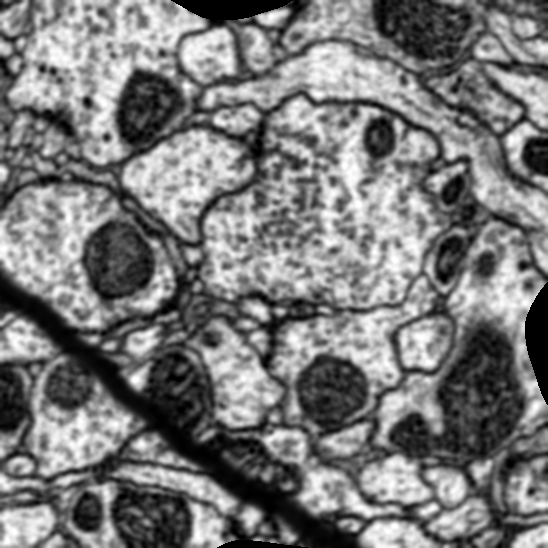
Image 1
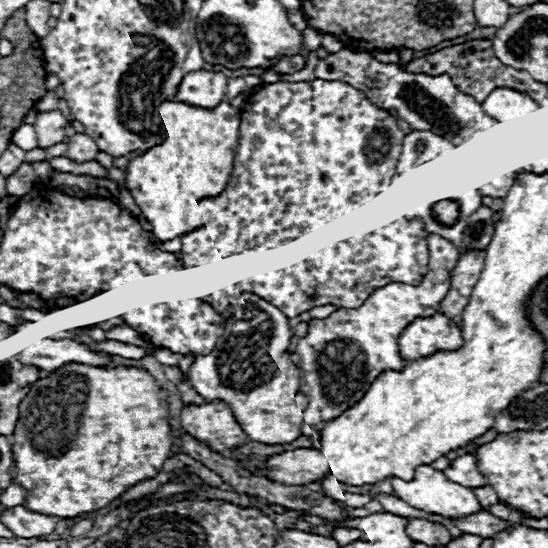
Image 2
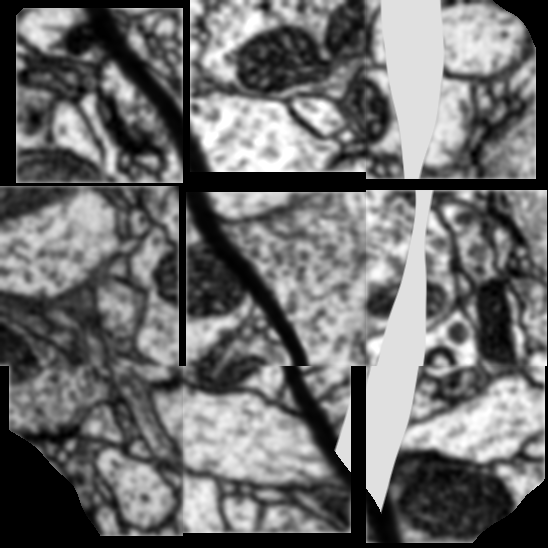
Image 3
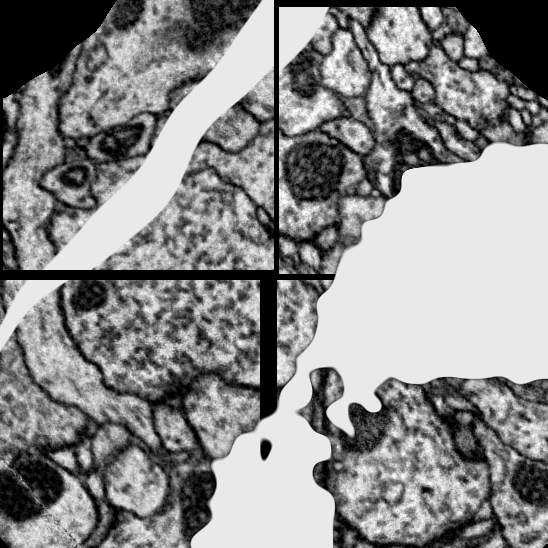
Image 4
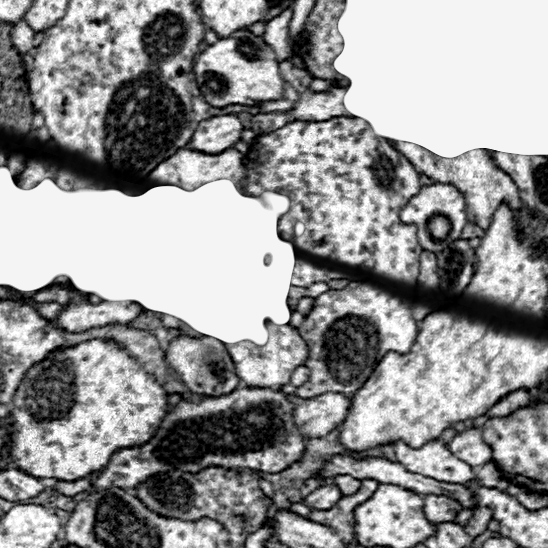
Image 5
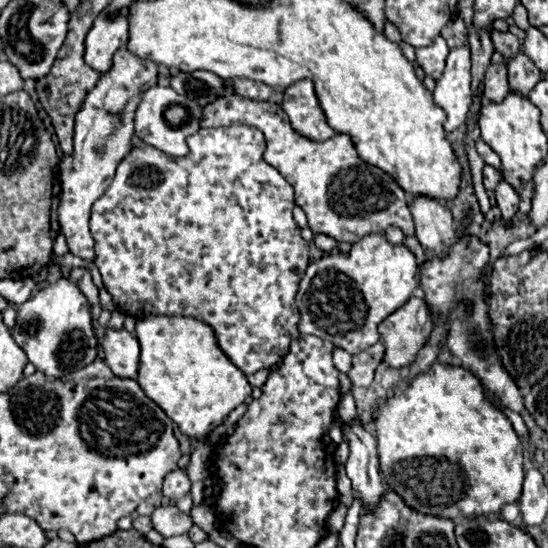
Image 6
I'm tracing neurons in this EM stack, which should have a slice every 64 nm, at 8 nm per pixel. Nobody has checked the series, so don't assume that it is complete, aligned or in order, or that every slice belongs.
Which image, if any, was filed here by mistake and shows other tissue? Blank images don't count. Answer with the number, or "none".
none

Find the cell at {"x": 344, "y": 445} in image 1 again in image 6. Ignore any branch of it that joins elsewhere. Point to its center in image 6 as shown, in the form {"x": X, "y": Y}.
{"x": 432, "y": 220}

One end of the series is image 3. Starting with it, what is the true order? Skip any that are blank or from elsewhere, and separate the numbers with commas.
3, 2, 6, 5, 4, 1

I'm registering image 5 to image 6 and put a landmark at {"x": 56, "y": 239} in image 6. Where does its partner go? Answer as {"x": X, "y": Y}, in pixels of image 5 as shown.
{"x": 335, "y": 83}

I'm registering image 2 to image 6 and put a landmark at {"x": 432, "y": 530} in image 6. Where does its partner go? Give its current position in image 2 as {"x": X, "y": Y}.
{"x": 7, "y": 411}

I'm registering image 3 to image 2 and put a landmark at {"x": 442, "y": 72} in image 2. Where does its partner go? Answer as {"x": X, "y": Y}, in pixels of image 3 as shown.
{"x": 528, "y": 297}

